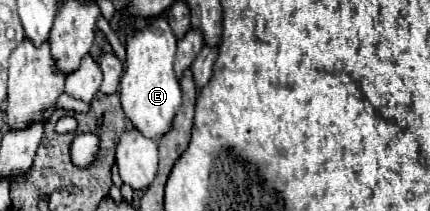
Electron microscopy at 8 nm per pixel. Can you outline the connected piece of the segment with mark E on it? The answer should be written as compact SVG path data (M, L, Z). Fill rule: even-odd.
M163 17L151 19L147 29L133 31L127 39L127 71L119 89L121 105L133 127L149 139L159 139L169 133L175 113L181 107L181 87L173 71L175 45L177 39Z

